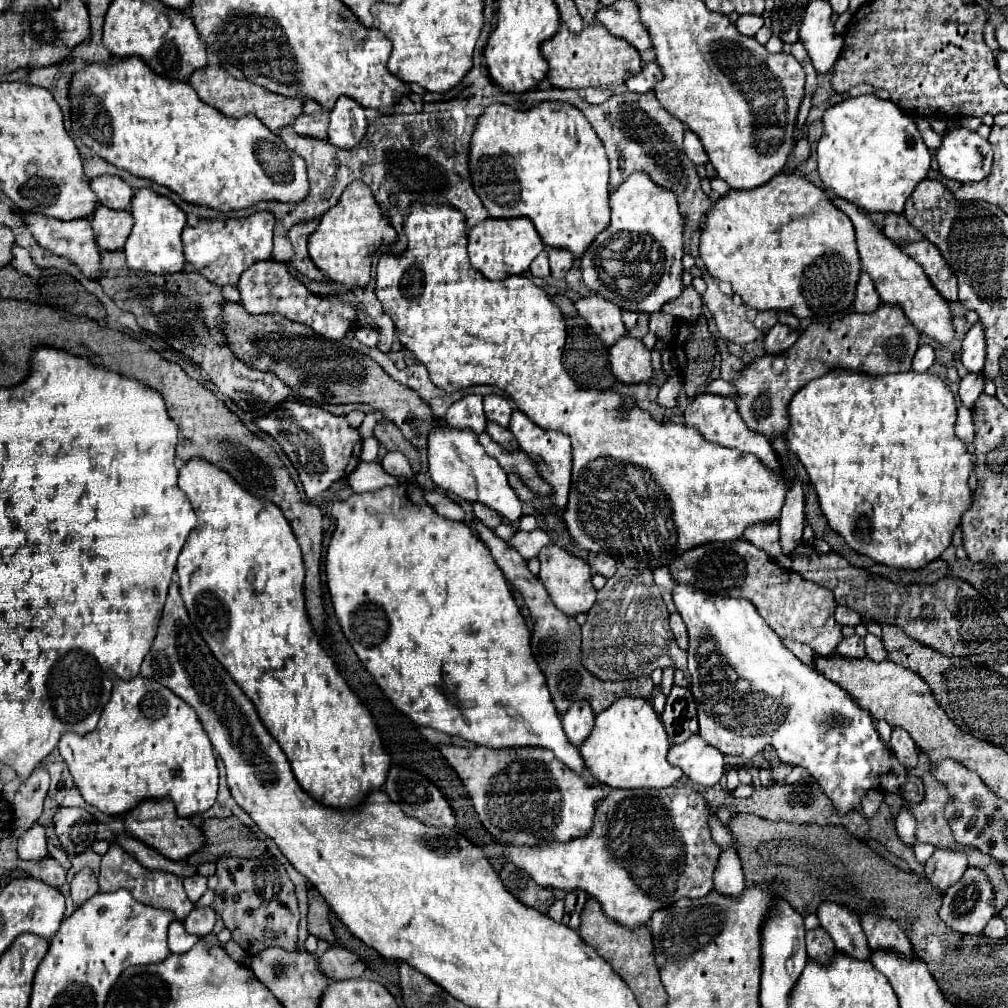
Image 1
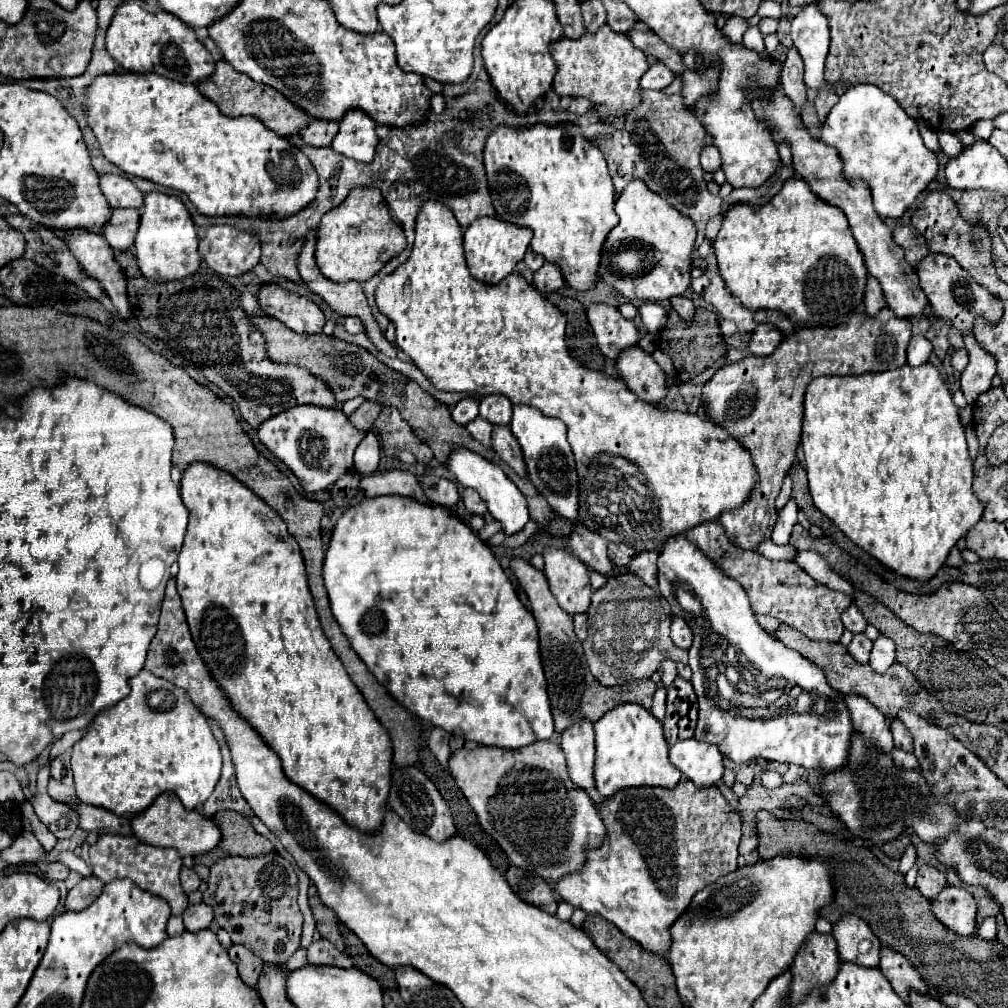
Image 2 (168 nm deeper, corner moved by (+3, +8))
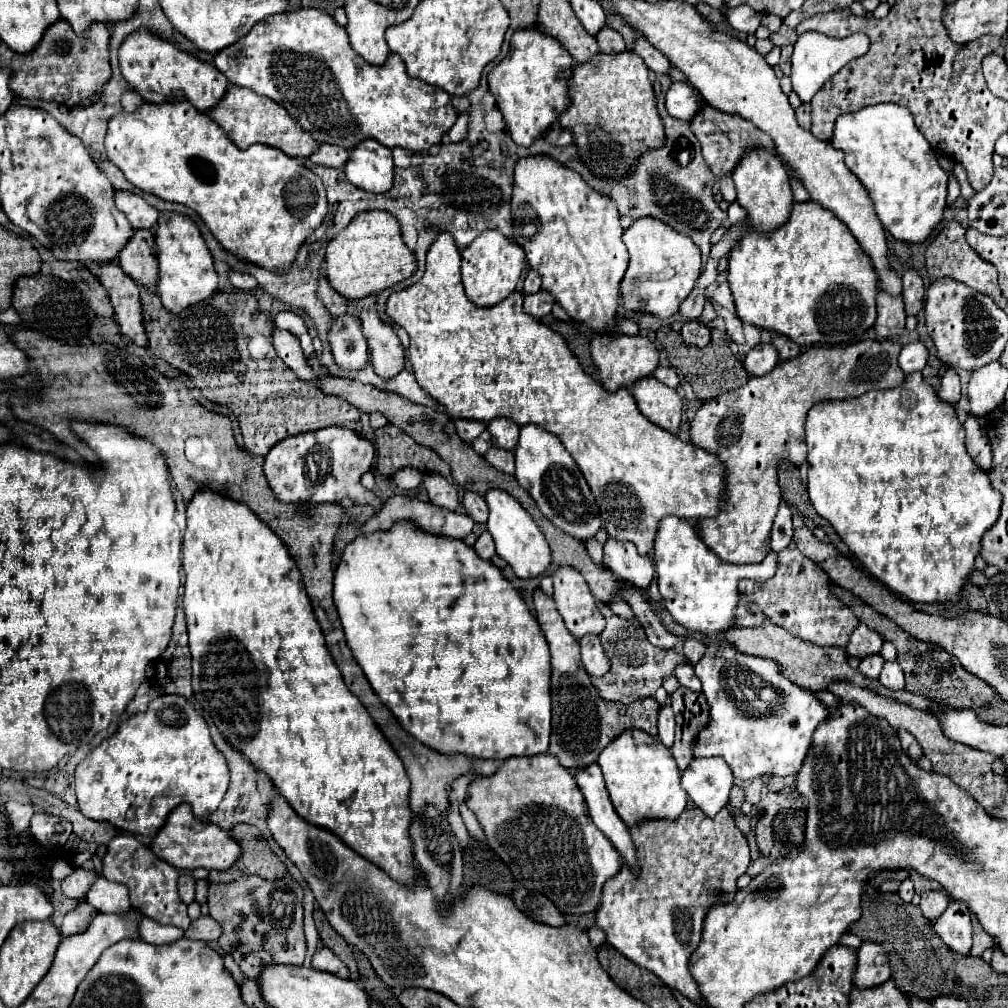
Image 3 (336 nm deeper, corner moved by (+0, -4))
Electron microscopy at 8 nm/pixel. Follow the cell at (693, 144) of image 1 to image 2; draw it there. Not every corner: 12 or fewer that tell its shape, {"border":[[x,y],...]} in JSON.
{"border":[[708,143],[702,147],[700,165],[712,173],[720,167],[720,153]]}

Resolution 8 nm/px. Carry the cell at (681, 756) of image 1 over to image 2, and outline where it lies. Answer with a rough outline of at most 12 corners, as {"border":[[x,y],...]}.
{"border":[[696,739],[672,745],[670,763],[696,785],[724,773],[718,747]]}

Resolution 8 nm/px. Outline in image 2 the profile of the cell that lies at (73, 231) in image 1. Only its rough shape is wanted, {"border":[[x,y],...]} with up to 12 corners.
{"border":[[88,229],[62,239],[82,269],[128,319],[126,277],[114,249]]}

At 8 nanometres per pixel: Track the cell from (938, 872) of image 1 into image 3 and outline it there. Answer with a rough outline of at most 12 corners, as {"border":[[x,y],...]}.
{"border":[[943,891],[921,895],[923,917],[935,923],[947,909],[949,897]]}

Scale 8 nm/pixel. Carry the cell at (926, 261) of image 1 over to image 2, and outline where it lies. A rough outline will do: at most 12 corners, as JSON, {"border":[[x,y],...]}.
{"border":[[952,257],[918,263],[934,315],[960,333],[1000,319],[996,297]]}

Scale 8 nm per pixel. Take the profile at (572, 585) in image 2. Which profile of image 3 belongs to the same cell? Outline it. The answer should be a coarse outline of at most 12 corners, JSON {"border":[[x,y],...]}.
{"border":[[573,567],[553,573],[555,603],[577,639],[601,635],[605,617]]}

